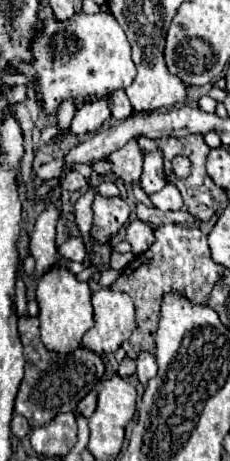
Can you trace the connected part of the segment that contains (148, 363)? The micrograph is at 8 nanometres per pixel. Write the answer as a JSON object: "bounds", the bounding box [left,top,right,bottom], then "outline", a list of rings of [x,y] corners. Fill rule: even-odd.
{"bounds":[137,352,157,384],"outline":[[[143,352],[143,354],[137,358],[137,378],[139,378],[139,382],[141,382],[141,384],[147,384],[155,374],[157,374],[155,356],[149,354],[149,352]]]}

